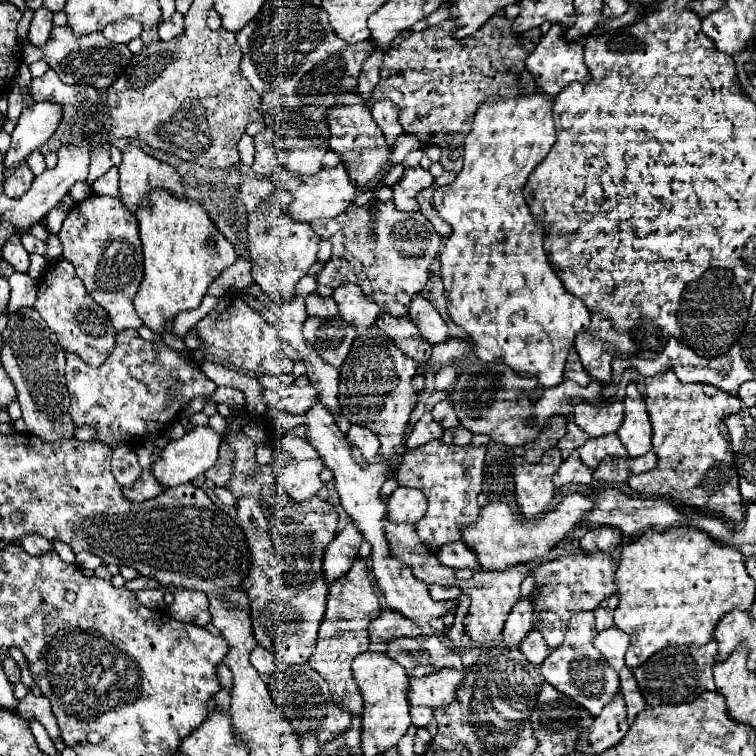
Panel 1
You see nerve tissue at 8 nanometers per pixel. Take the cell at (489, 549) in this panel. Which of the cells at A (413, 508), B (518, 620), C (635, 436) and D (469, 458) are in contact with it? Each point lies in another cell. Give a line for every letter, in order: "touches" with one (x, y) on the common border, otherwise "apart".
A: apart
B: apart
C: apart
D: touches (471, 524)

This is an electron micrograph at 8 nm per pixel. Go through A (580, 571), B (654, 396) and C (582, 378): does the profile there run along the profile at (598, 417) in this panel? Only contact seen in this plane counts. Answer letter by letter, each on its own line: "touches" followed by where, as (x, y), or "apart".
A: apart
B: apart
C: apart

